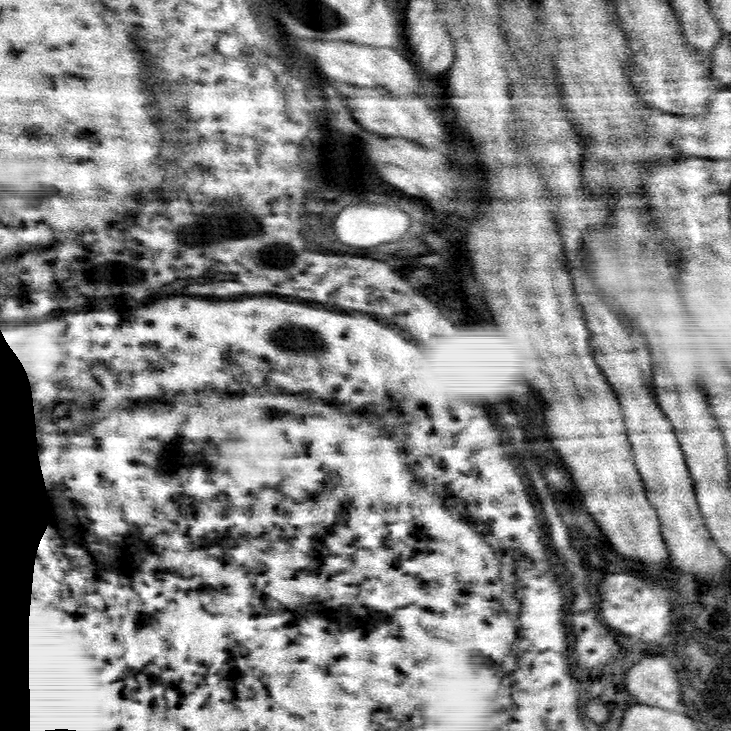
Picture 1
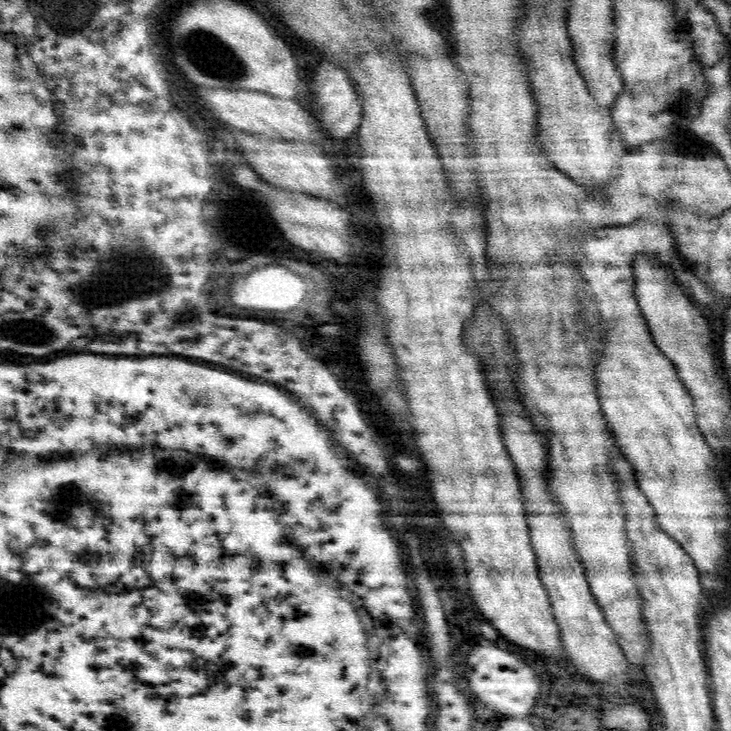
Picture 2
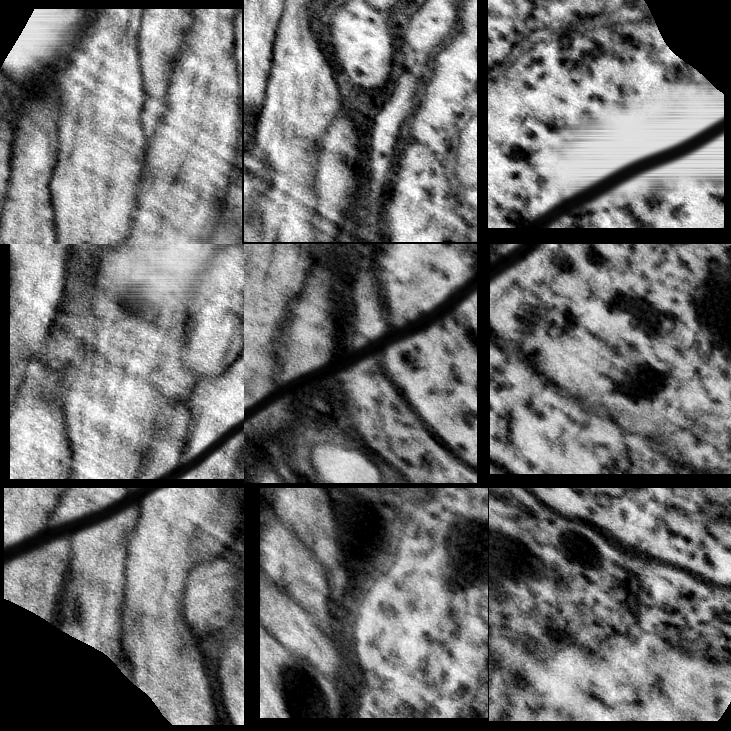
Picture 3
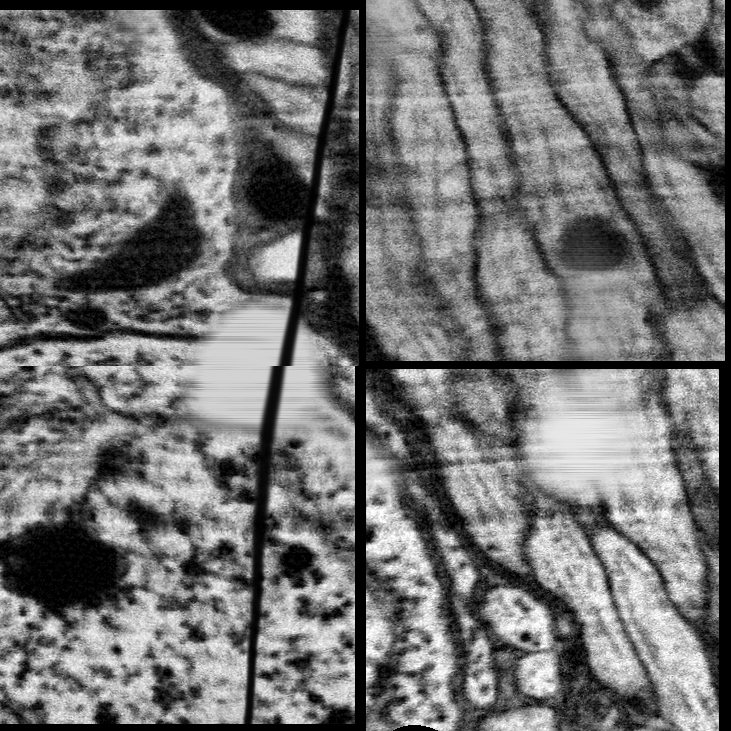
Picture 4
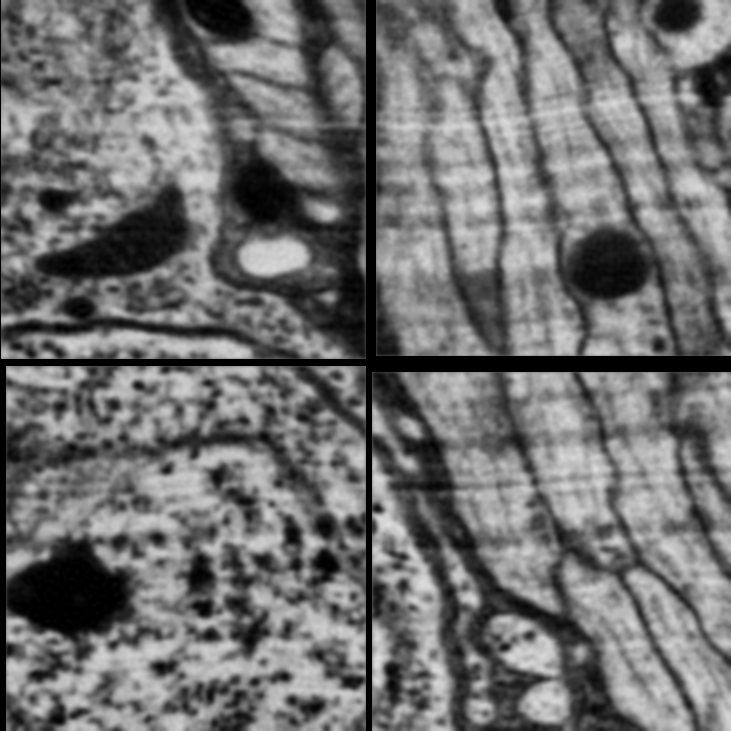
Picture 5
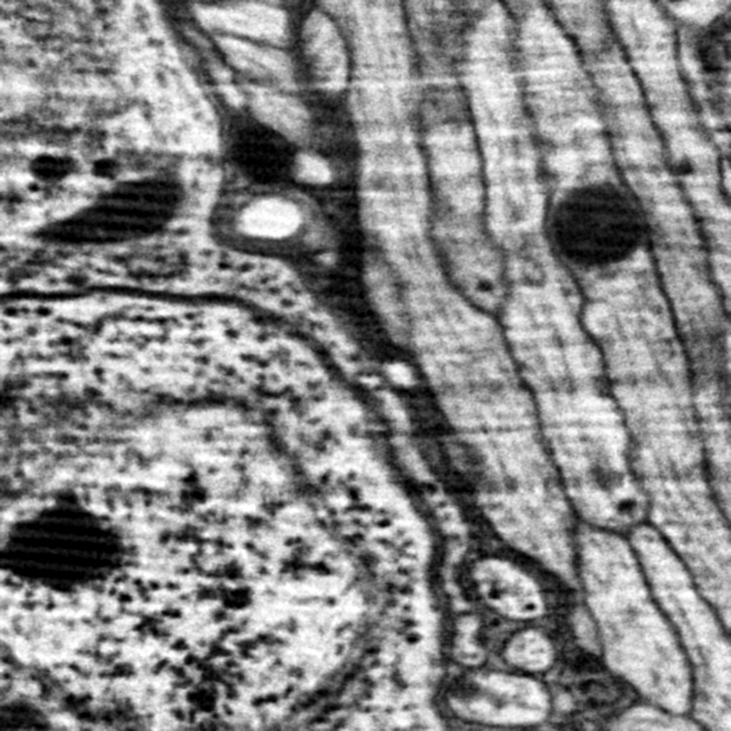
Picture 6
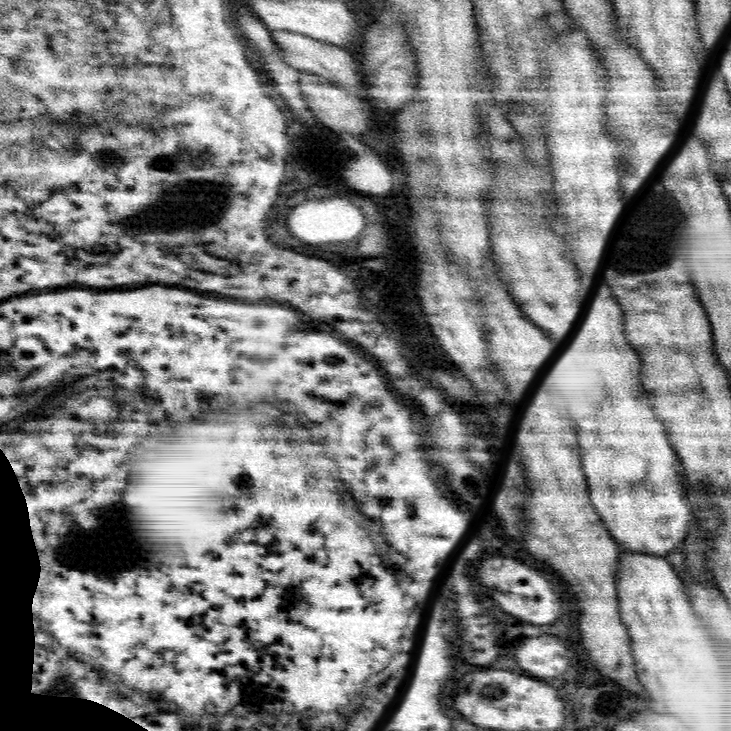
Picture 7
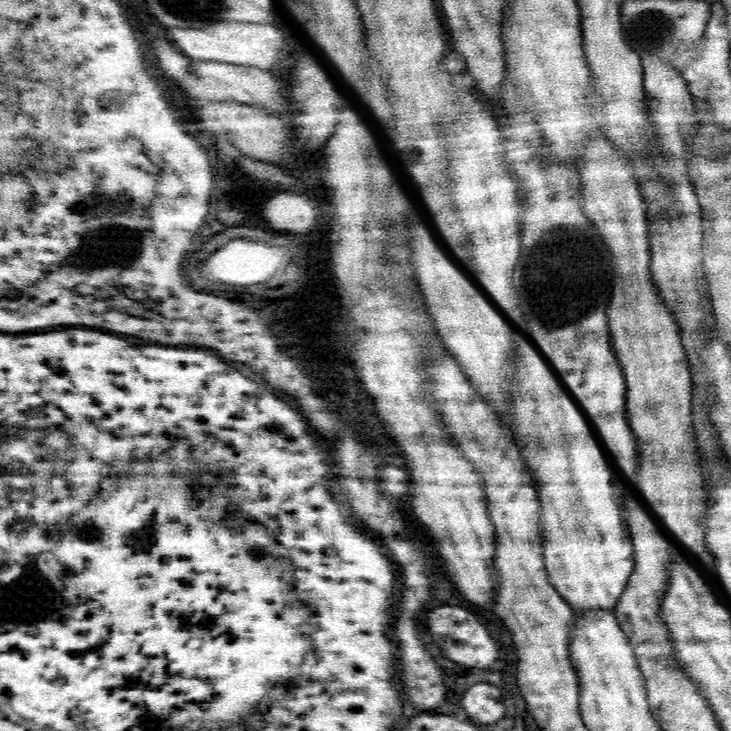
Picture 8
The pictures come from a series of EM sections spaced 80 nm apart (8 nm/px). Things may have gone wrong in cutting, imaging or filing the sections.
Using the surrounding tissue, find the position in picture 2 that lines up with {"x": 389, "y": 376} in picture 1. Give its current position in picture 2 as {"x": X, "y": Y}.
{"x": 284, "y": 440}

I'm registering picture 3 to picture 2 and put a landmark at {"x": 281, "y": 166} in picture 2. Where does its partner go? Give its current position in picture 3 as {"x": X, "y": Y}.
{"x": 295, "y": 559}

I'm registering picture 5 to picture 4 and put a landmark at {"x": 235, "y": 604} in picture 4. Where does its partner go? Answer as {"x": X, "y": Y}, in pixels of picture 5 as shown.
{"x": 245, "y": 605}

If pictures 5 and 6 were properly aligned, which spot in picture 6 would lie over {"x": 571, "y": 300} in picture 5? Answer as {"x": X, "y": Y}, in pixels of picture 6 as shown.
{"x": 562, "y": 265}

